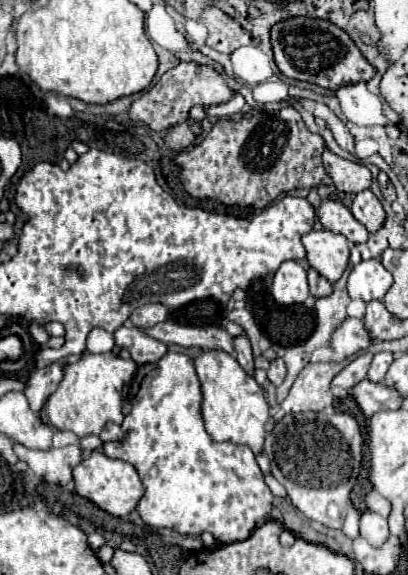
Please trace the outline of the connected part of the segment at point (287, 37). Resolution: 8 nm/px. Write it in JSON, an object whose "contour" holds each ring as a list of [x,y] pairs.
{"contour":[[[290,17],[290,19],[278,21],[270,29],[270,43],[274,51],[274,61],[282,75],[296,81],[320,85],[324,89],[334,91],[342,83],[368,81],[376,73],[374,67],[362,57],[362,53],[348,37],[348,33],[326,19]]]}

